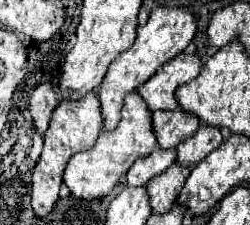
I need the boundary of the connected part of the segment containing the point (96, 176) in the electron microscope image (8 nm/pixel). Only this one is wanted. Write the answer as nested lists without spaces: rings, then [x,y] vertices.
[[[130,93],[124,99],[122,107],[122,119],[114,131],[102,131],[96,145],[90,151],[76,153],[64,171],[64,183],[68,185],[72,197],[76,199],[102,199],[106,197],[116,183],[126,175],[126,171],[134,165],[136,159],[142,159],[144,155],[150,155],[156,149],[156,137],[152,131],[152,113],[146,109],[146,103],[138,93]]]

